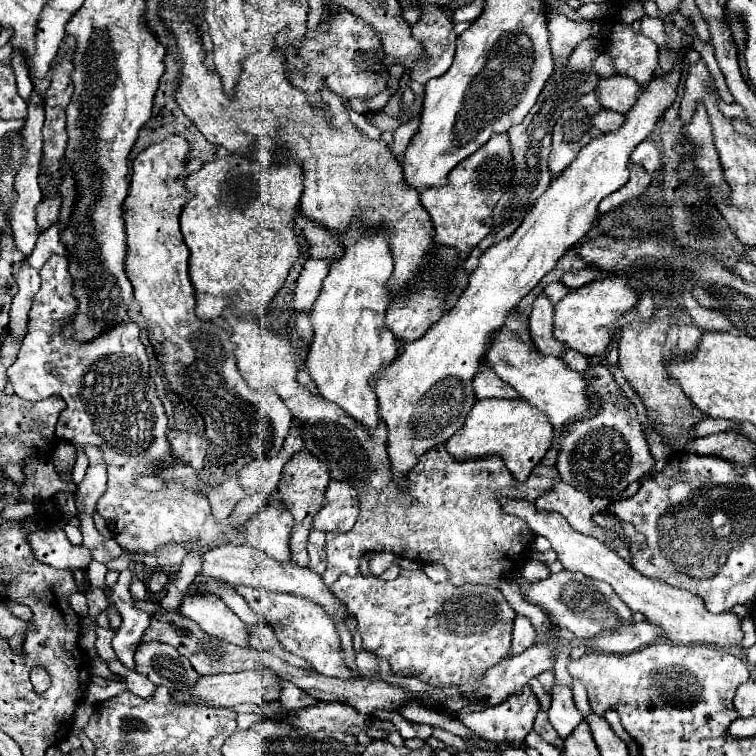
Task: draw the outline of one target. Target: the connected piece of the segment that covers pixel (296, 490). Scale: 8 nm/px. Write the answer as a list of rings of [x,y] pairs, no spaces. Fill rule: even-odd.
[[[304,452],[294,454],[294,458],[290,458],[290,462],[286,462],[286,466],[282,470],[278,492],[280,492],[280,498],[284,500],[286,508],[294,516],[294,528],[292,528],[292,534],[290,534],[290,554],[292,554],[292,560],[298,566],[308,566],[306,542],[308,542],[308,534],[310,534],[310,528],[312,528],[312,518],[322,508],[324,492],[326,492],[328,482],[330,482],[330,472],[312,454],[304,454]]]

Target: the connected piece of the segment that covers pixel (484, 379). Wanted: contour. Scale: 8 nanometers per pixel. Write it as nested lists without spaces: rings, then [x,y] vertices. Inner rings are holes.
[[[480,370],[474,378],[474,392],[476,392],[476,398],[478,400],[484,400],[484,398],[520,398],[518,392],[502,382],[492,370]]]

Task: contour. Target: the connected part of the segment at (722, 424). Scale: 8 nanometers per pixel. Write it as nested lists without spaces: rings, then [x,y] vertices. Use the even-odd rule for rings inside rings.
[[[706,418],[704,422],[700,422],[694,432],[690,434],[692,438],[698,436],[706,436],[706,434],[716,434],[716,432],[736,432],[736,424],[730,420],[714,420],[714,418]]]

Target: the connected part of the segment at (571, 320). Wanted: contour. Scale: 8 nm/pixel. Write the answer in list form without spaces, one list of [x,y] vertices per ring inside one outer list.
[[[604,278],[594,280],[568,296],[564,296],[554,306],[554,336],[568,348],[584,356],[600,356],[612,342],[612,334],[618,318],[638,304],[638,288],[634,288],[626,278]]]

